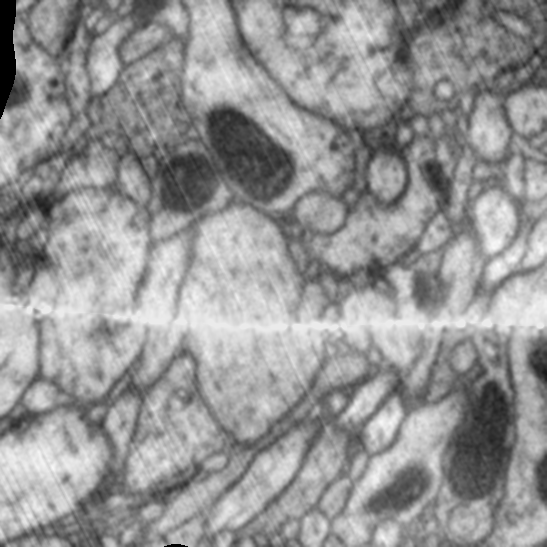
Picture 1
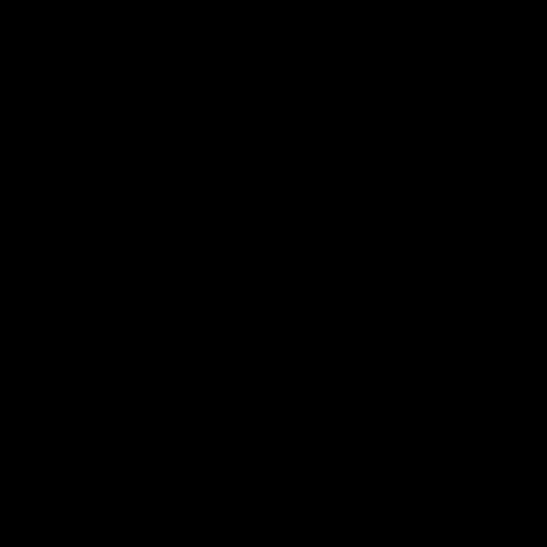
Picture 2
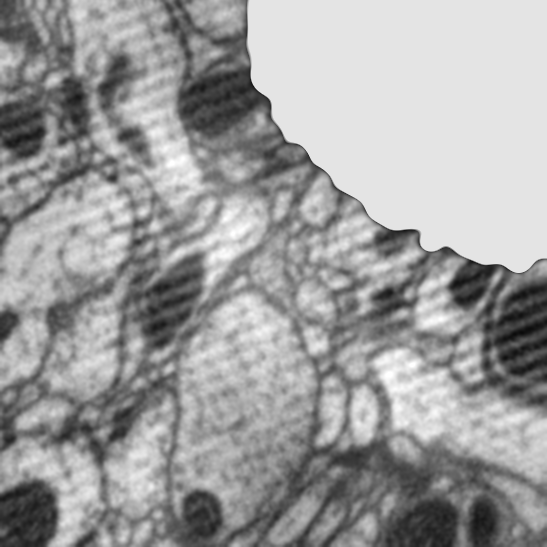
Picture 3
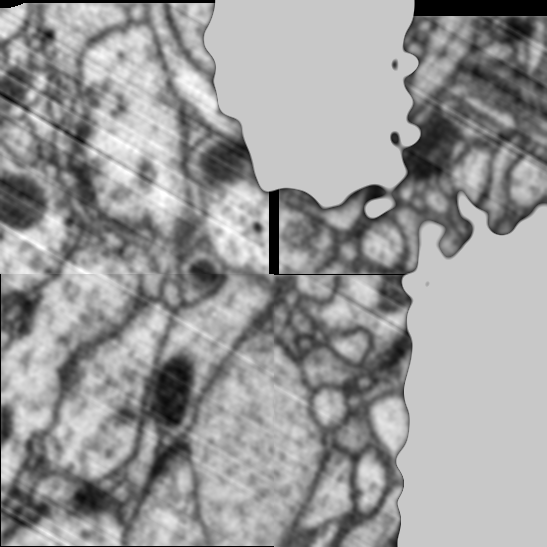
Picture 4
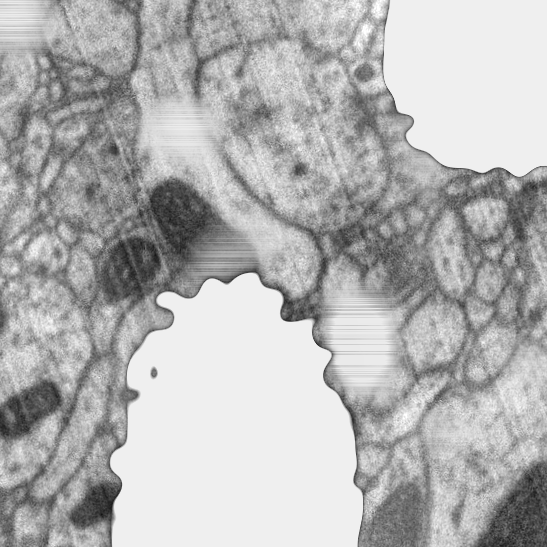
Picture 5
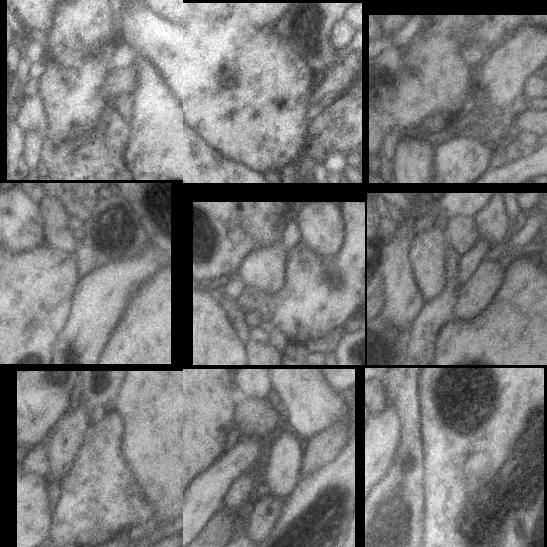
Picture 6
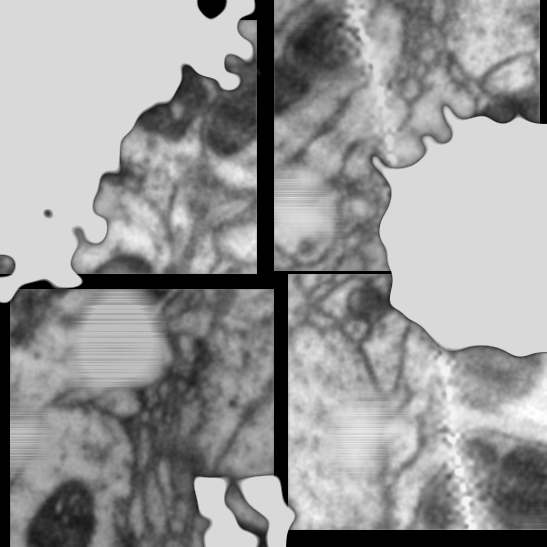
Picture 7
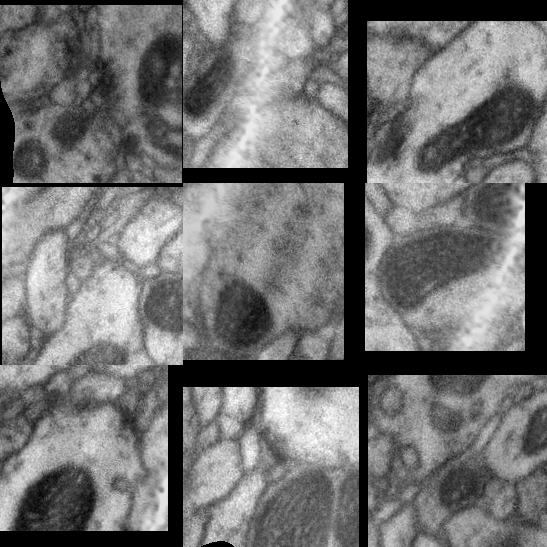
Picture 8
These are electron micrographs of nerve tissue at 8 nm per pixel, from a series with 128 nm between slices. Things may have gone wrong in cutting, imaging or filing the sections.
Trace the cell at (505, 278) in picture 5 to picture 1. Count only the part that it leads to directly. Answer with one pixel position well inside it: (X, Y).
(538, 181)

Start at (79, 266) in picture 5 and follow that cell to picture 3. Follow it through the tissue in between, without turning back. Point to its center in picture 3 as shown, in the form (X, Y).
(143, 198)

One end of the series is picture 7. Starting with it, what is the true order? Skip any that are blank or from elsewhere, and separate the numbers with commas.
7, 8, 3, 4, 6, 1, 5

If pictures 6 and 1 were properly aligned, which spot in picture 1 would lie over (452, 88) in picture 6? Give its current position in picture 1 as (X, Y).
(526, 24)

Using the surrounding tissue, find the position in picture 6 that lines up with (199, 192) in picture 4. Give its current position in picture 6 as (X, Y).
(150, 137)

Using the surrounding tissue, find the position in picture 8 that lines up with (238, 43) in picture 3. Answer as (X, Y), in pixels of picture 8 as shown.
(431, 211)

